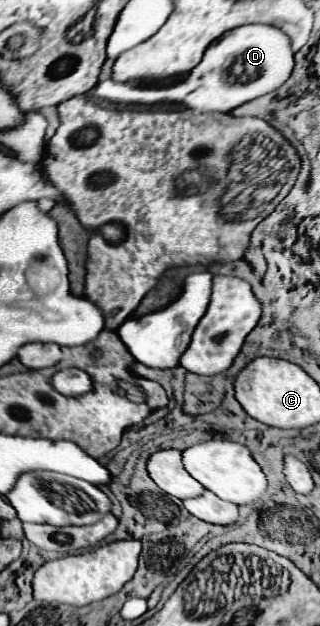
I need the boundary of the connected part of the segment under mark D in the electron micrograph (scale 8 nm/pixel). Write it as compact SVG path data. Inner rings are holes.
M246 24L226 32L220 40L212 42L204 52L202 62L190 72L188 80L168 88L136 88L128 82L104 80L94 88L94 96L114 104L156 104L156 102L180 102L192 110L200 112L232 112L234 108L274 92L280 88L294 68L294 54L290 50L290 38L274 28L264 24Z

